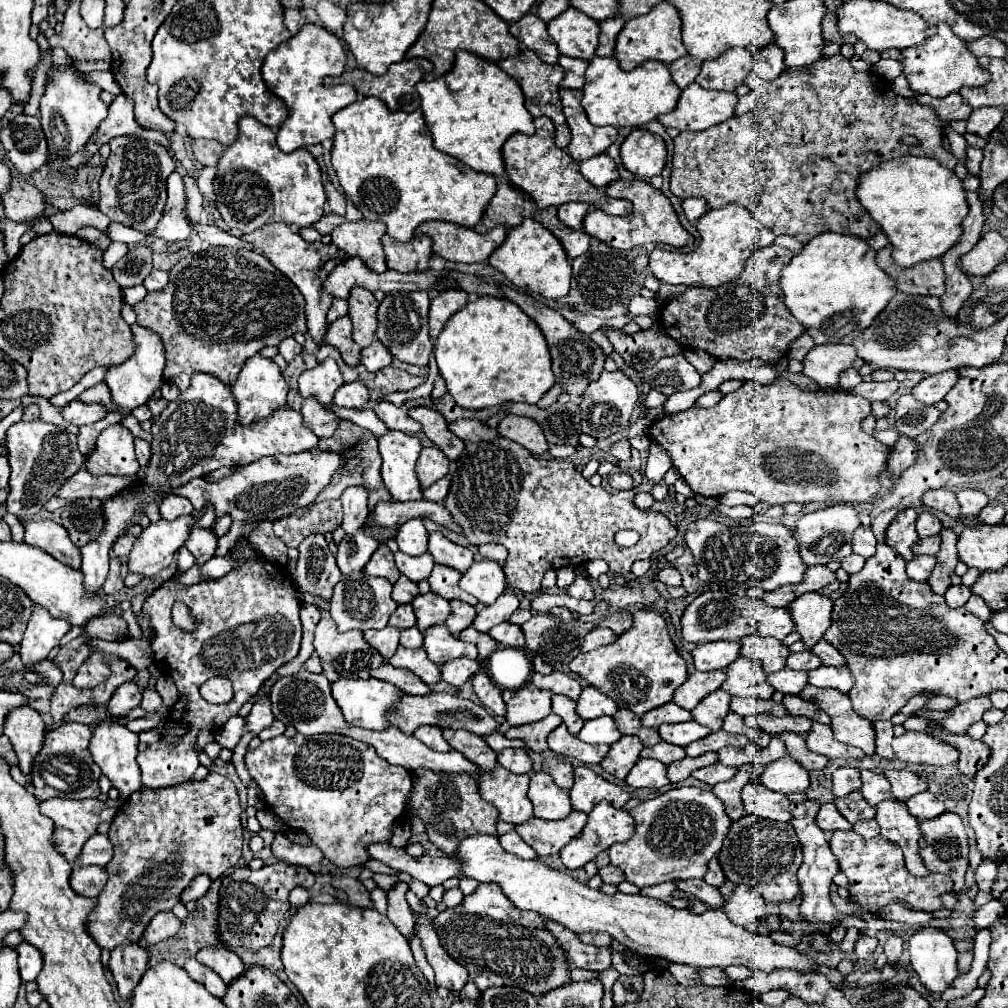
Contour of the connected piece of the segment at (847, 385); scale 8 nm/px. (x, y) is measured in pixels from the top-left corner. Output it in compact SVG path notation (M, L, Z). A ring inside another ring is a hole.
M847 368L847 370L843 370L841 376L839 376L839 388L851 390L851 388L855 388L861 380L863 380L863 378L861 378L861 374L859 374L855 368Z

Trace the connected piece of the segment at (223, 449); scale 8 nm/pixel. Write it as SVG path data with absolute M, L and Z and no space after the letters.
M197 372L191 376L191 386L177 396L177 400L169 402L161 412L157 424L153 424L153 442L151 442L151 460L143 470L143 482L139 488L127 490L107 502L103 502L103 512L107 516L107 524L103 536L99 540L81 548L81 572L85 596L97 594L103 588L109 570L109 550L113 542L127 532L133 524L133 516L139 508L147 508L149 502L161 502L165 492L177 488L179 484L187 484L191 478L203 478L209 472L215 472L221 466L235 468L247 466L263 456L273 454L297 454L303 450L315 448L319 442L317 436L311 436L307 428L303 428L303 418L299 412L289 406L277 408L267 420L255 420L249 426L241 426L237 422L237 402L231 394L231 386L223 384L219 378Z

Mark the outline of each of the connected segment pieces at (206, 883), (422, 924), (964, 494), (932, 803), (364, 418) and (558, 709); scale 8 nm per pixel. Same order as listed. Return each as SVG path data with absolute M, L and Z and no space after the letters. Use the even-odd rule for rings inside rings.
M195 876L195 880L191 880L191 884L187 886L187 890L183 890L181 902L189 902L189 900L199 900L199 896L203 896L211 886L211 878L209 876Z
M415 914L415 918L417 918L415 934L421 938L427 962L431 964L431 968L435 972L437 986L443 986L449 992L459 994L461 988L469 982L467 970L461 964L457 964L455 960L451 960L451 956L447 956L447 952L439 944L439 938L435 936L435 930L431 928L431 918L421 916L421 914Z
M959 490L957 492L957 500L961 504L961 514L969 514L969 516L977 516L989 502L989 498L985 496L985 492L981 490Z
M923 792L923 794L915 794L911 796L911 800L907 800L909 812L917 818L917 820L929 820L929 818L937 818L945 812L945 806L941 800L937 800L935 794L931 792Z
M327 404L327 410L331 410L331 412L335 412L337 416L343 416L343 418L349 418L351 422L355 422L355 424L359 424L359 426L363 426L363 428L367 428L367 430L371 430L375 436L383 436L383 432L389 432L389 428L375 416L375 412L373 410L347 410L347 408L341 408L341 406L337 406L337 404Z
M551 696L551 702L553 702L551 704L551 710L557 716L561 716L563 724L567 726L567 730L571 734L577 734L581 730L581 726L583 726L583 720L579 720L579 716L575 712L575 702L573 700L567 700L565 696Z

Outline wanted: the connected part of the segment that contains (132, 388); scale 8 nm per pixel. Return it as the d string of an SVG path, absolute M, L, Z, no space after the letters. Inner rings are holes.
M133 324L131 332L133 332L135 352L123 364L107 368L107 374L105 374L105 382L111 390L113 402L123 412L131 412L133 408L145 404L147 398L163 386L163 368L165 368L165 348L163 348L161 338L155 332L149 332L139 324Z

